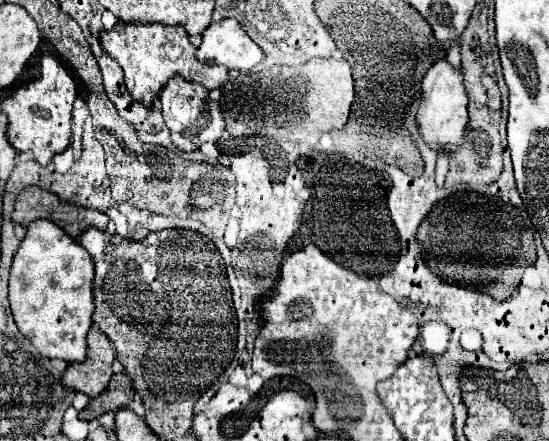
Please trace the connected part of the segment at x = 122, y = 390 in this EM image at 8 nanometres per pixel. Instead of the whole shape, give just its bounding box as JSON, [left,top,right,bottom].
[79,373,135,421]

